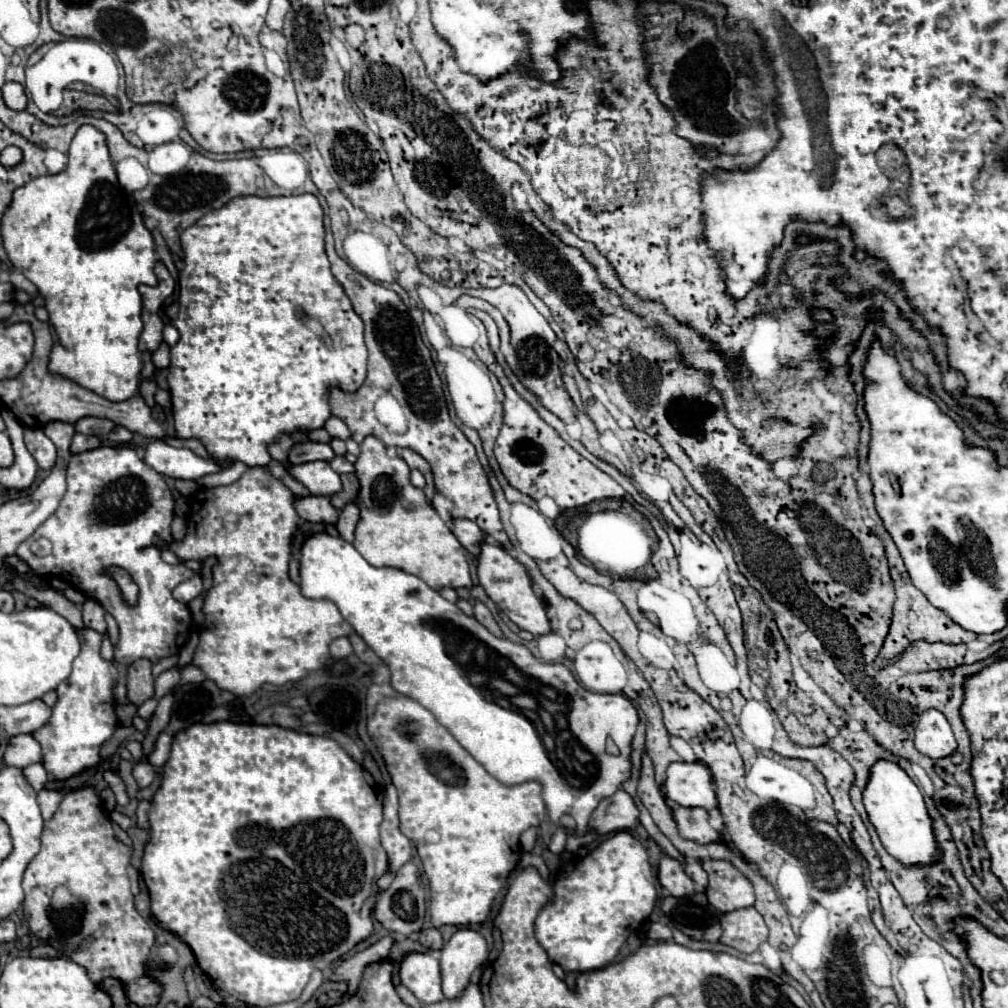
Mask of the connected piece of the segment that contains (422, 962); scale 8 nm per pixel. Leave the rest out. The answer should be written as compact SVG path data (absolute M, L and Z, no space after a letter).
M408 953L400 961L400 981L420 1003L438 1003L444 999L440 989L438 959L430 953Z

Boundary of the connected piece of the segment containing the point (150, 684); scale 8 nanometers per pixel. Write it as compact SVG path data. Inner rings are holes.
M148 659L134 661L128 667L126 679L126 697L136 707L142 705L146 699L154 695L154 677L152 677L152 663Z

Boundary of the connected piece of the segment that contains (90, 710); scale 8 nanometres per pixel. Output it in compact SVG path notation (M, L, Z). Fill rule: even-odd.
M90 627L76 629L80 639L80 655L74 659L72 675L56 689L58 701L52 709L52 717L44 727L32 733L42 747L42 765L58 781L70 779L90 767L100 765L100 747L116 731L114 687L118 685L118 669L112 661L100 657L102 635Z

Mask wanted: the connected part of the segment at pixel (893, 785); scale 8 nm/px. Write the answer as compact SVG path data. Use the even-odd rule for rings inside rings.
M878 759L870 767L868 783L862 793L862 803L866 807L870 823L876 827L876 833L884 849L904 865L928 863L938 855L938 845L932 835L932 821L928 817L924 799L914 781L906 775L902 767L892 761Z

